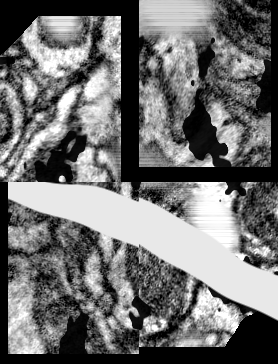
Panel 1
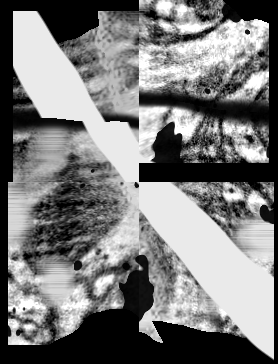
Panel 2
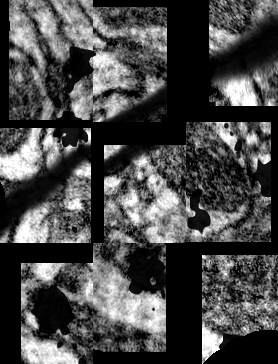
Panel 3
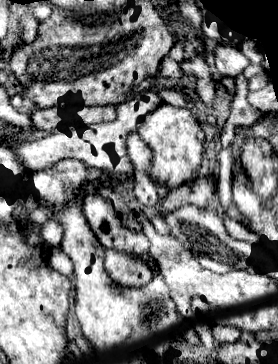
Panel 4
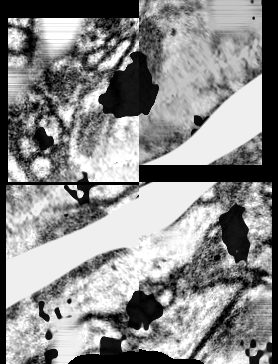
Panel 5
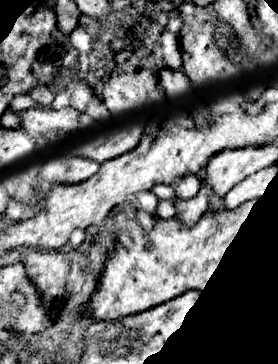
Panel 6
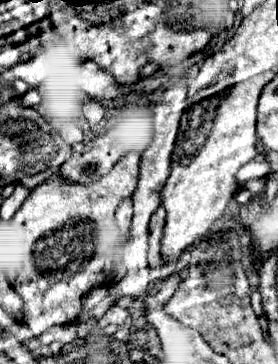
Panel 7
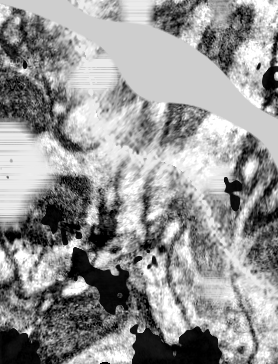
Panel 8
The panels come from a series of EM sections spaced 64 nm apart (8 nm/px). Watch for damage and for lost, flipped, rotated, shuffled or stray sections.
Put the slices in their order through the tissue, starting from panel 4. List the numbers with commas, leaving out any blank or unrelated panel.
4, 6, 5, 7, 8, 2, 1, 3

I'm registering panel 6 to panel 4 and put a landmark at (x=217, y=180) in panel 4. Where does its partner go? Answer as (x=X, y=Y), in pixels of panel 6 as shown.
(x=81, y=90)

